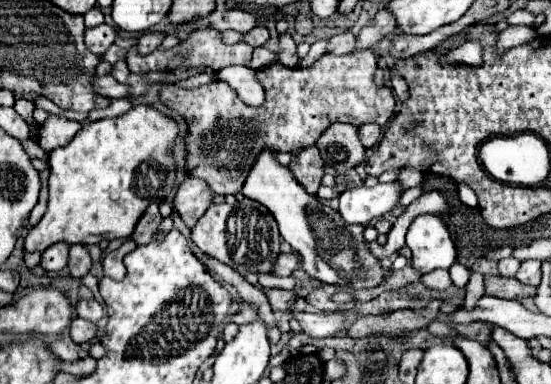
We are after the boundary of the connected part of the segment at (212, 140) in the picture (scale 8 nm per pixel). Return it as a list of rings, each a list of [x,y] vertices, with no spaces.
[[[372,50],[354,51],[340,57],[336,57],[334,53],[324,53],[314,65],[306,69],[288,69],[282,63],[260,69],[258,77],[266,91],[266,101],[260,107],[244,105],[226,83],[216,79],[196,89],[180,89],[176,85],[166,85],[160,91],[160,99],[168,107],[176,109],[188,121],[186,143],[190,155],[186,159],[186,169],[190,171],[190,175],[204,179],[218,195],[234,195],[242,189],[246,173],[250,171],[250,165],[254,163],[258,149],[272,147],[274,151],[300,153],[302,149],[316,145],[320,135],[334,123],[350,123],[356,127],[364,123],[378,123],[378,125],[390,123],[396,101],[386,85],[376,85],[374,82],[377,68],[377,59]]]

